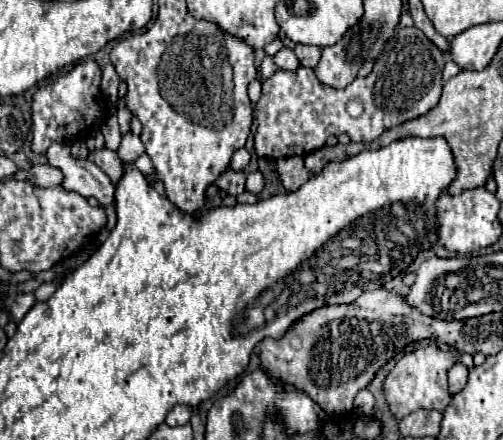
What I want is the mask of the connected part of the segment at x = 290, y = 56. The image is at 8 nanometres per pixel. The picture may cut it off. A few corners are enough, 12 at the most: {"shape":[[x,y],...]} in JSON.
{"shape":[[288,47],[274,55],[278,69],[300,67],[296,53]]}

